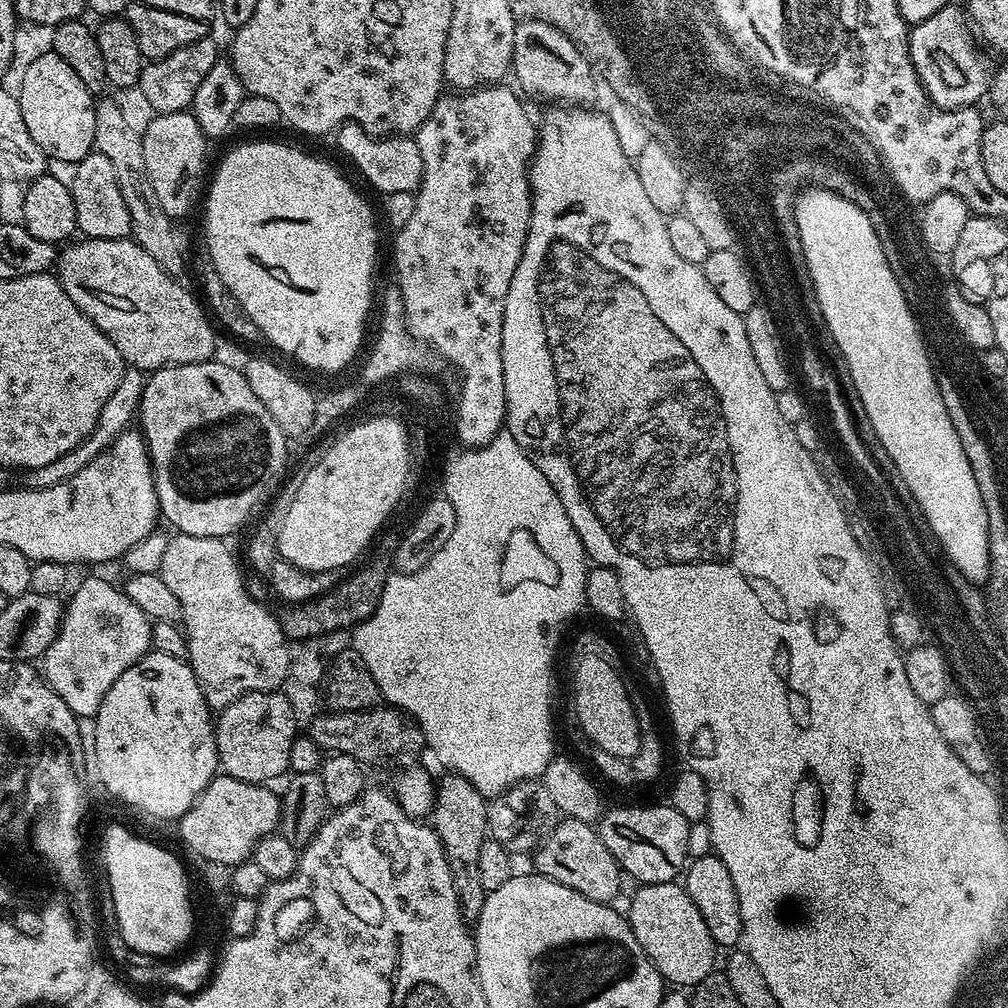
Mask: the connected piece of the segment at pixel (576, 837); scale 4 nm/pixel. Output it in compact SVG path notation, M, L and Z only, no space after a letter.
M561 819L559 826L536 849L534 859L535 871L539 875L562 886L570 886L570 890L578 890L578 894L599 904L611 905L612 899L620 892L620 863L616 861L614 854L610 854L610 850L606 850L606 842L602 842L599 831L586 822Z

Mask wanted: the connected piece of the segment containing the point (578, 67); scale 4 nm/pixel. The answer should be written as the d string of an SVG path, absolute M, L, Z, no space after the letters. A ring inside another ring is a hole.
M521 19L514 34L514 54L511 71L516 72L515 83L528 92L545 92L553 96L553 101L567 102L572 106L584 106L585 97L589 97L590 83L588 68L580 56L573 51L572 45L562 35L562 30L544 20Z

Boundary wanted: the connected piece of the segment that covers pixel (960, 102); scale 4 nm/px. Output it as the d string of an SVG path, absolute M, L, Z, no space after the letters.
M960 6L938 10L938 14L915 25L908 34L908 57L916 77L925 94L939 108L970 108L989 95L994 72L991 67L988 69L988 60L983 54L965 9Z

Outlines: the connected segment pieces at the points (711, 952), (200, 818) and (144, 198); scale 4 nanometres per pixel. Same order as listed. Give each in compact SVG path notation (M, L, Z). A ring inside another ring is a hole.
M673 882L641 884L635 890L626 919L630 930L634 930L634 938L638 938L638 946L642 946L660 977L672 986L694 986L702 982L702 978L711 976L718 964L718 946L714 938L710 938L710 930L706 930L698 906L690 902L690 894L686 894L684 887Z
M227 774L213 776L211 782L204 787L204 792L192 803L190 810L186 810L186 814L178 821L185 846L209 864L224 863L235 866L249 859L260 839L273 835L280 826L281 797L277 793L275 796L268 788L271 787L267 783L251 784Z
M101 99L94 114L94 134L95 151L110 158L110 166L114 166L114 176L118 178L118 188L122 190L122 198L126 198L126 210L130 210L132 222L131 235L146 250L146 254L150 254L150 258L162 266L162 270L179 277L184 268L184 252L180 249L180 240L172 225L175 224L173 217L162 210L162 205L154 195L154 186L150 186L150 174L146 174L146 157L142 155L141 129L128 121L127 114L114 101Z

